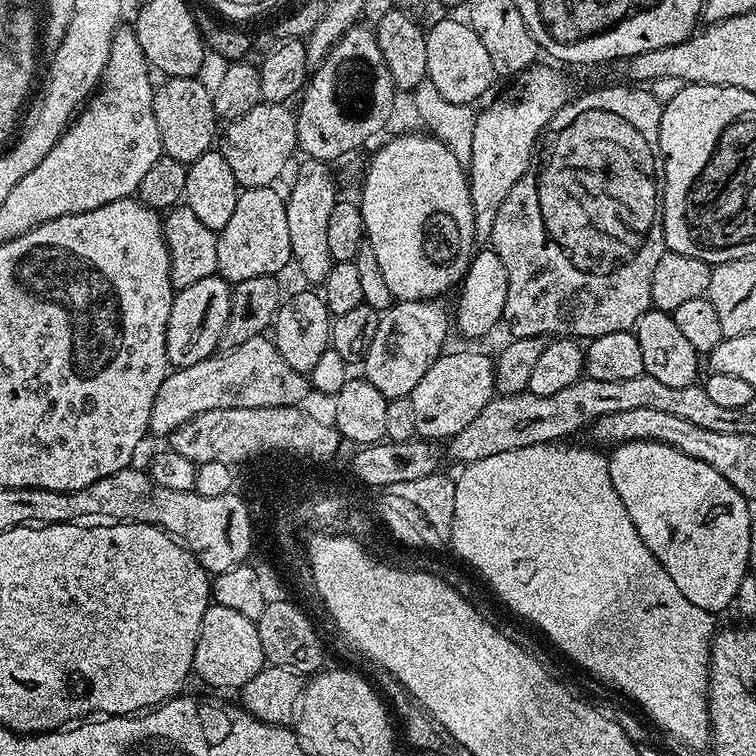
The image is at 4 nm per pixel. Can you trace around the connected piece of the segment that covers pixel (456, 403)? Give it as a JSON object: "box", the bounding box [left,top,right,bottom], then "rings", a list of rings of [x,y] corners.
{"box":[410,351,496,442],"rings":[[[445,351],[422,374],[414,386],[410,406],[414,409],[414,430],[419,439],[429,442],[447,442],[458,430],[466,430],[470,422],[492,401],[496,392],[493,357],[484,352]]]}

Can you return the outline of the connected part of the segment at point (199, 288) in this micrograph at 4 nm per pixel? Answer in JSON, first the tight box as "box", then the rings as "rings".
{"box":[166,274,232,369],"rings":[[[217,274],[194,282],[194,286],[179,289],[173,295],[170,318],[166,326],[166,354],[173,369],[194,366],[220,348],[220,339],[230,319],[232,290],[229,281]]]}

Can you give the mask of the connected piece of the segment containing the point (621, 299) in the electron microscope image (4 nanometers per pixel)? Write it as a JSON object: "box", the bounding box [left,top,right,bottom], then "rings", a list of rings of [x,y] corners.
{"box":[490,86,666,338],"rings":[[[628,86],[632,88],[596,88],[593,92],[588,92],[585,96],[569,99],[568,103],[563,104],[556,112],[552,120],[545,126],[544,131],[539,135],[539,141],[532,153],[531,164],[525,170],[509,193],[506,194],[505,201],[498,208],[497,217],[494,218],[493,232],[490,239],[490,247],[493,252],[502,258],[502,266],[506,266],[506,278],[508,279],[508,289],[506,290],[506,306],[504,307],[503,323],[508,324],[513,337],[517,336],[542,336],[545,338],[595,338],[602,334],[614,334],[615,332],[631,332],[636,327],[636,323],[642,319],[652,308],[652,299],[650,298],[650,282],[654,275],[654,269],[658,267],[658,258],[666,251],[664,243],[664,205],[662,203],[662,157],[660,155],[660,114],[662,106],[654,98],[654,94],[644,86]]]}

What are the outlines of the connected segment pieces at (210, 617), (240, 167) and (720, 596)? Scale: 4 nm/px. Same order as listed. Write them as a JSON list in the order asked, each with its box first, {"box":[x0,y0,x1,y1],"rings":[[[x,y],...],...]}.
[{"box":[193,603,266,689],"rings":[[[209,603],[202,618],[198,642],[194,650],[193,673],[201,676],[212,688],[240,689],[254,674],[266,666],[262,654],[262,641],[258,639],[258,626],[254,620],[245,618],[227,606]]]},{"box":[222,102,297,189],"rings":[[[261,102],[242,114],[242,118],[231,121],[228,128],[223,129],[224,145],[222,151],[230,171],[234,174],[237,185],[241,189],[266,188],[275,185],[276,179],[284,172],[288,159],[297,155],[296,113],[287,103],[269,104]]]},{"box":[608,440,754,614],"rings":[[[653,440],[615,445],[608,456],[608,469],[610,482],[614,482],[614,490],[618,490],[618,498],[622,498],[622,506],[626,506],[630,522],[634,522],[634,530],[638,530],[638,538],[646,542],[650,554],[654,554],[666,574],[674,578],[674,586],[678,586],[694,606],[702,606],[702,610],[720,614],[724,607],[728,608],[738,594],[744,576],[750,572],[750,530],[754,520],[748,509],[751,508],[749,501],[743,494],[730,486],[714,466],[706,466],[706,462],[690,458],[690,454],[682,454]]]}]

